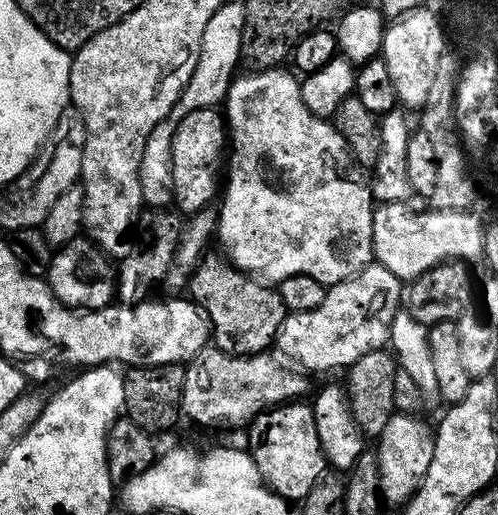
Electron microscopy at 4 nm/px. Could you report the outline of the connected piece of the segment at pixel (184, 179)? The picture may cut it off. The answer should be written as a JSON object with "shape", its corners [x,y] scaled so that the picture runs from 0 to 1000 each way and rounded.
{"shape":[[[402,210],[378,217],[359,237],[343,276],[343,365],[347,369],[347,398],[373,408],[398,412],[424,398],[430,367],[438,361],[438,338],[428,322],[448,320],[454,283],[454,252],[450,229],[436,212]]]}

